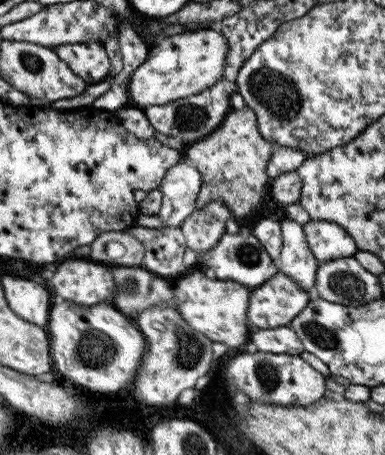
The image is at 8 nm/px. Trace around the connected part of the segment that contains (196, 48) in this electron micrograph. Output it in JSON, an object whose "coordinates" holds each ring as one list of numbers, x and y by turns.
{"coordinates":[[220,29,170,32,150,47,144,63,132,72,128,105,145,110,150,105,166,105,176,99,198,95,214,86,226,71,228,48]]}

